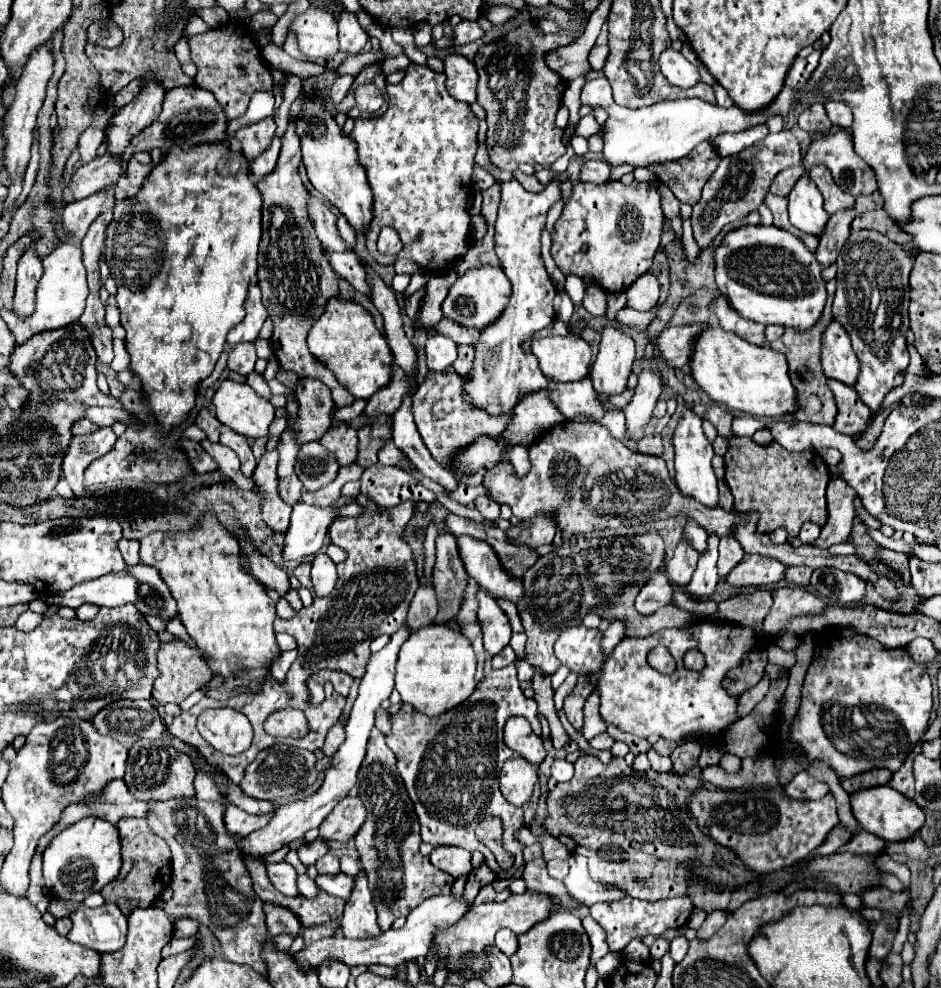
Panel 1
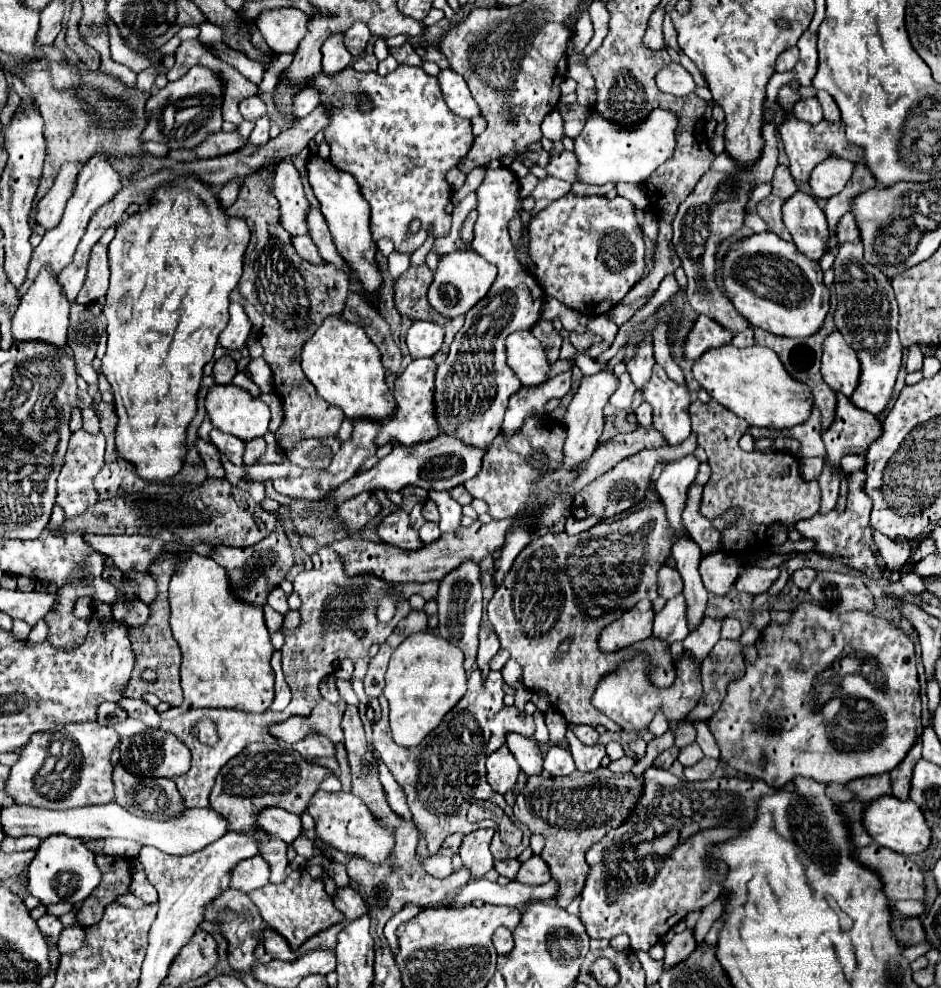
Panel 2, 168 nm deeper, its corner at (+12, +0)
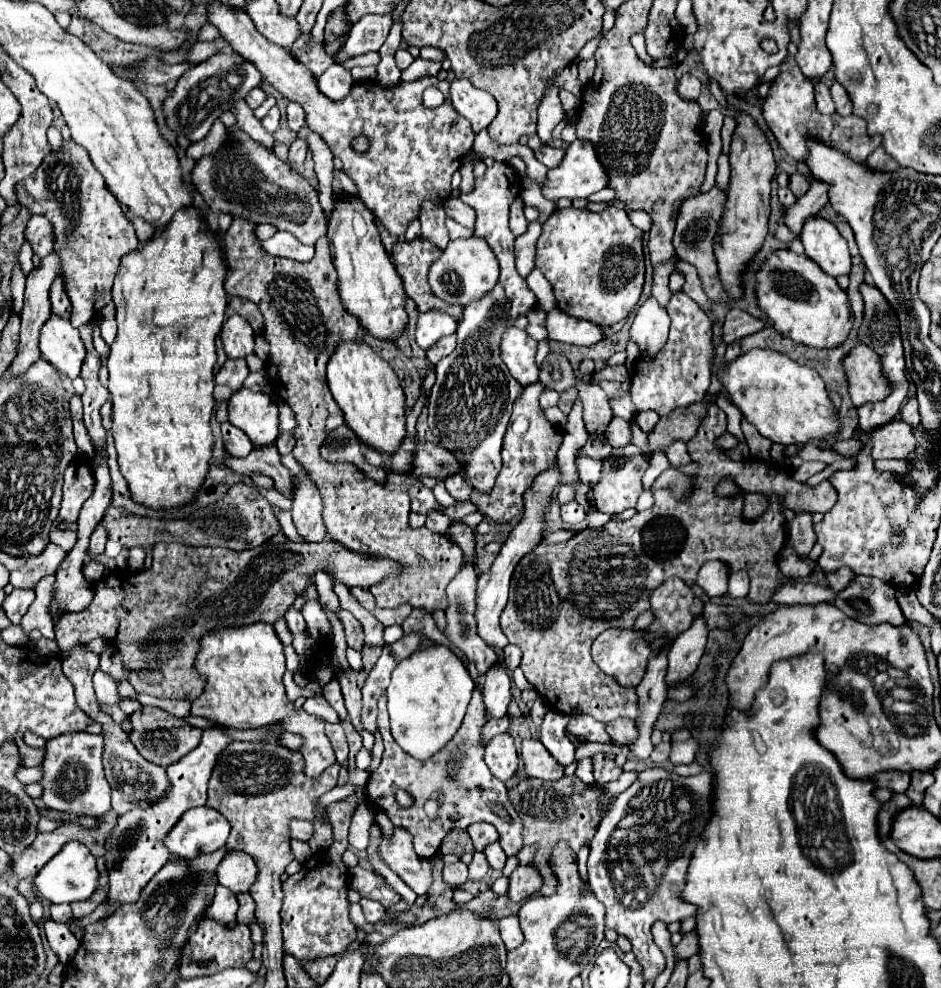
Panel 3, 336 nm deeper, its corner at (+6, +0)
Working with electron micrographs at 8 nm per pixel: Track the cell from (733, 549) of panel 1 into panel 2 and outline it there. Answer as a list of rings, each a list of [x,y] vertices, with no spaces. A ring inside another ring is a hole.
[[[712,553],[700,561],[704,587],[714,595],[726,595],[740,575],[740,561],[730,553]]]

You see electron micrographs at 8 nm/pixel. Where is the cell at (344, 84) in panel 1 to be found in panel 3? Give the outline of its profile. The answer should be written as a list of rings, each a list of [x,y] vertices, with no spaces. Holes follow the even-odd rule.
[[[290,103],[286,109],[286,115],[288,115],[288,125],[292,131],[298,132],[302,125],[306,125],[306,113],[300,103]]]

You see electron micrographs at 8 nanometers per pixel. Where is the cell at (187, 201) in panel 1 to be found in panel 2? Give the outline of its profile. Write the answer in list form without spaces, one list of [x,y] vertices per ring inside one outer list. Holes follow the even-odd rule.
[[[178,177],[172,187],[162,187],[156,191],[154,205],[148,211],[136,213],[136,215],[128,217],[122,225],[118,225],[118,233],[116,233],[114,241],[110,243],[110,271],[112,271],[112,275],[110,275],[110,289],[108,289],[106,307],[104,307],[104,317],[108,321],[108,327],[106,327],[108,349],[106,349],[106,355],[102,357],[102,373],[108,377],[108,381],[112,385],[114,409],[118,415],[116,433],[114,433],[116,435],[116,451],[122,459],[132,463],[134,473],[148,483],[158,483],[158,481],[170,479],[184,465],[186,429],[196,415],[198,389],[200,389],[202,377],[204,377],[202,369],[212,359],[216,343],[218,343],[218,335],[228,323],[228,295],[238,285],[238,279],[242,273],[242,255],[244,255],[248,241],[250,241],[248,225],[244,221],[240,221],[238,217],[226,217],[224,209],[220,209],[220,203],[214,197],[214,193],[204,183],[200,183],[196,177]]]

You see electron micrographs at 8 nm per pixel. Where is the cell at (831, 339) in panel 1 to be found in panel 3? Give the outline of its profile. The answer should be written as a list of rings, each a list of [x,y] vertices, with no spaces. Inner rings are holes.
[[[858,343],[844,357],[842,365],[848,377],[848,393],[856,407],[870,401],[880,401],[886,393],[890,393],[890,387],[880,371],[878,355],[870,347]]]

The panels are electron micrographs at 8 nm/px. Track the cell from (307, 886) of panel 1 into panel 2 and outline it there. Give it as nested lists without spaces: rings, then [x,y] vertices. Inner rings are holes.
[[[252,743],[242,753],[232,757],[216,775],[216,783],[210,793],[210,807],[218,811],[228,821],[228,831],[254,833],[260,841],[260,855],[270,865],[270,883],[284,881],[284,871],[288,867],[286,843],[280,837],[272,837],[258,827],[258,813],[266,807],[282,807],[290,813],[304,813],[310,797],[318,791],[320,783],[330,775],[328,767],[306,761],[300,753],[278,745],[278,743]]]

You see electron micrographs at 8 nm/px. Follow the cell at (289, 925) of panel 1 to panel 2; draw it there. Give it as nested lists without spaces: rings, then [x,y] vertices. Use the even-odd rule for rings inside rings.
[[[268,927],[264,929],[264,949],[274,959],[280,959],[280,961],[296,961],[296,955],[290,949],[288,941],[282,935],[278,935],[276,931],[268,929]]]

